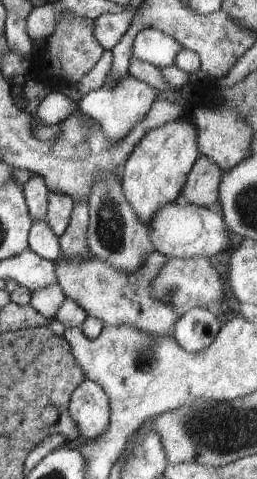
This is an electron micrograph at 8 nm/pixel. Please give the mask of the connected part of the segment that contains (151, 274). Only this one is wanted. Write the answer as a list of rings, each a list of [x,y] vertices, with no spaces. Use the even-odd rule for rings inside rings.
[[[155,250],[134,273],[120,273],[116,267],[86,255],[68,261],[64,253],[60,253],[60,257],[53,262],[57,284],[62,288],[65,297],[76,301],[89,317],[99,319],[105,325],[130,325],[146,335],[173,337],[174,325],[178,323],[180,316],[170,305],[150,297],[150,283],[166,265],[166,261],[168,258]]]

